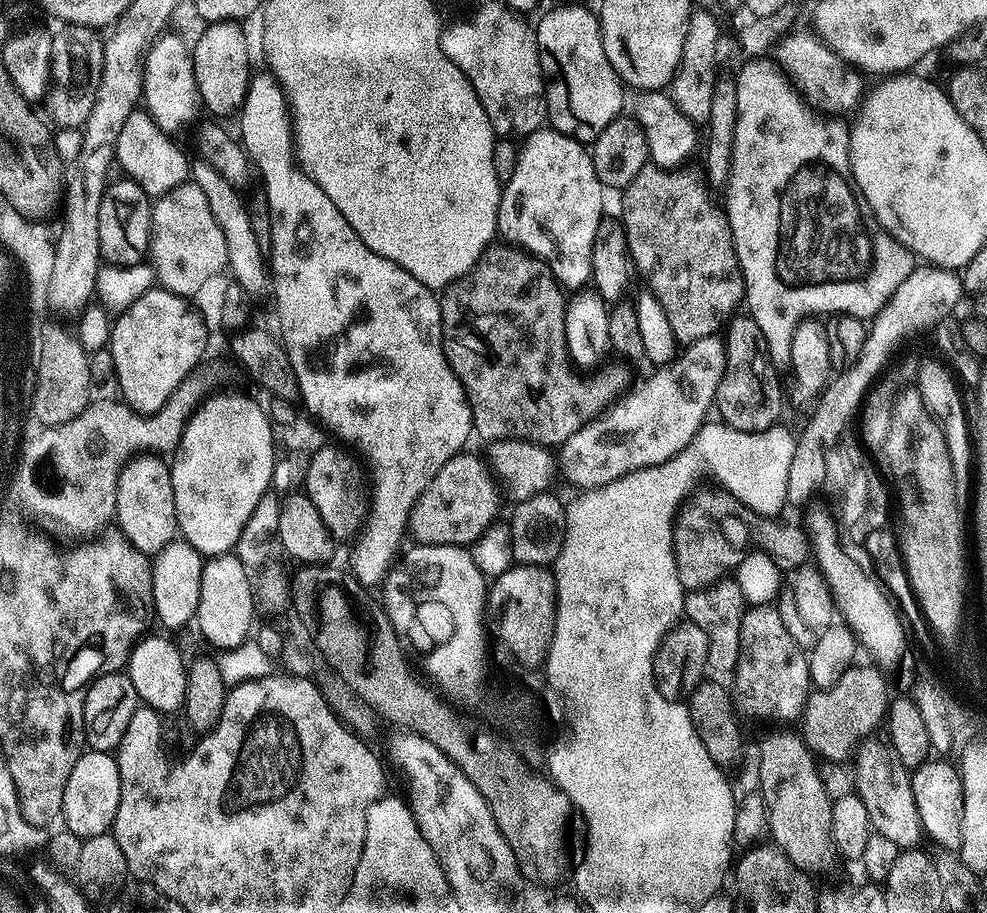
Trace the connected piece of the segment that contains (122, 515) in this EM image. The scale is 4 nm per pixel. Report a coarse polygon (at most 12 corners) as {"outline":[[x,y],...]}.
{"outline":[[136,454],[118,478],[114,524],[140,552],[177,539],[172,470]]}

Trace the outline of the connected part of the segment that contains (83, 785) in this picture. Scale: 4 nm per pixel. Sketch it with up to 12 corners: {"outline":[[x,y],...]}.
{"outline":[[85,750],[62,794],[63,827],[83,841],[118,814],[115,755]]}

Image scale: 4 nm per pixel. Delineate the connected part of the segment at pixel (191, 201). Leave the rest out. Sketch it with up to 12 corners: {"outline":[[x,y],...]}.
{"outline":[[202,186],[153,203],[150,263],[185,298],[228,263]]}

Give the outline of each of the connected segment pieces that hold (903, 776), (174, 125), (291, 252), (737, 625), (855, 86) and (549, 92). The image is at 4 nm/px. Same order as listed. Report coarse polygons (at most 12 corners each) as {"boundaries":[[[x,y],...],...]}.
{"boundaries":[[[883,739],[862,740],[854,795],[875,835],[921,843],[912,777]],[[161,35],[144,57],[142,104],[163,132],[195,118],[189,45]],[[248,82],[270,296],[300,400],[364,455],[379,585],[473,435],[437,293],[300,171]],[[735,578],[689,591],[707,679],[736,675],[746,601]],[[796,30],[776,63],[805,93],[855,109],[861,73],[815,35]],[[550,9],[534,29],[547,119],[591,145],[626,108],[599,15]]]}

